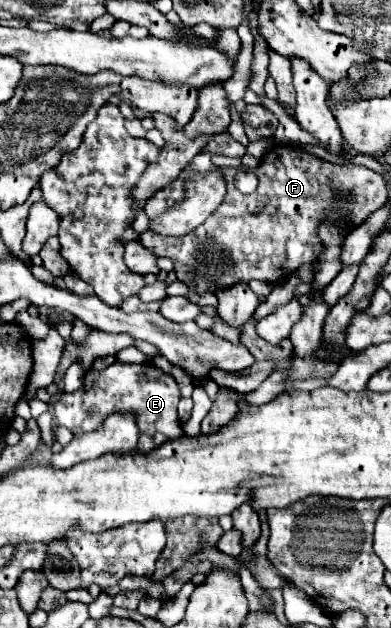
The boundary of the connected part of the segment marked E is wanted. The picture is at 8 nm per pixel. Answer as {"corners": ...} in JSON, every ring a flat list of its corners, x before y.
{"corners":[[114,362,112,366,106,366,104,370,88,370,84,374,84,384,80,390,72,394,62,394,54,404,56,422,60,426,66,426,72,434,84,434,98,430,106,416,112,414,134,414,136,426,140,430,138,438,138,450,154,450,162,442,168,442,172,438,182,438,184,430,180,426,176,406,180,400,178,384,170,374,162,374,162,370,156,370,152,364,122,364]]}

